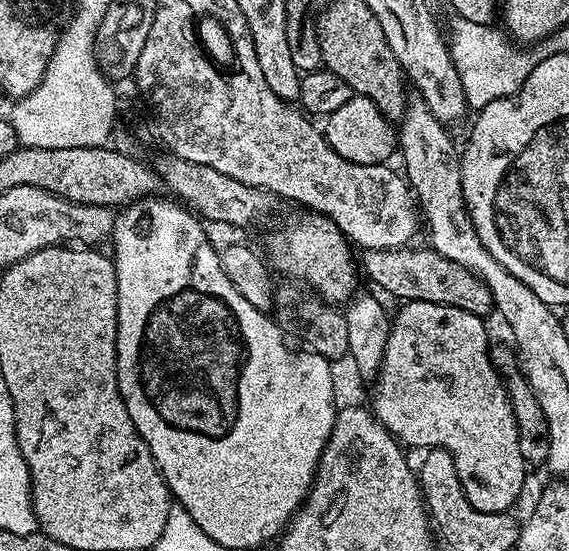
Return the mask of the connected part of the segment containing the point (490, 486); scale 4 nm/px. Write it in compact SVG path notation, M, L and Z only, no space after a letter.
M407 301L400 306L402 309L395 313L389 327L389 338L387 339L387 349L383 355L381 370L377 373L373 389L373 405L371 412L376 417L377 422L385 428L388 433L392 433L402 446L410 447L414 445L420 451L428 450L430 447L445 449L451 458L452 468L455 470L456 480L463 494L464 500L473 509L474 514L484 515L487 513L507 513L514 507L517 496L521 493L521 488L525 485L525 469L527 462L525 455L519 451L519 431L515 423L513 407L509 402L509 391L505 388L502 374L493 363L491 356L491 340L485 334L486 322L482 318L471 315L471 311L459 311L459 307L447 307L439 303L427 303L426 301Z

